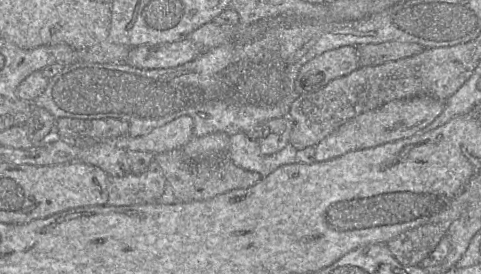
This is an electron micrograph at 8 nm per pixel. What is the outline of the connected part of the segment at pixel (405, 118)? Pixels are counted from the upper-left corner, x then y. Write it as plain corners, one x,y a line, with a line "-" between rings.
416,96
393,100
360,114
348,120
315,146
315,161
323,162
351,151
373,148
411,137
429,125
442,112
444,102
430,96

